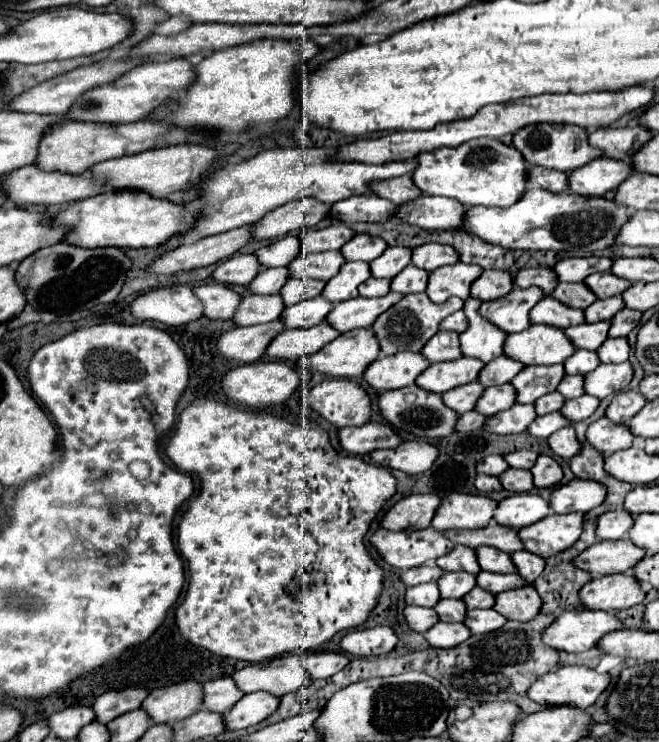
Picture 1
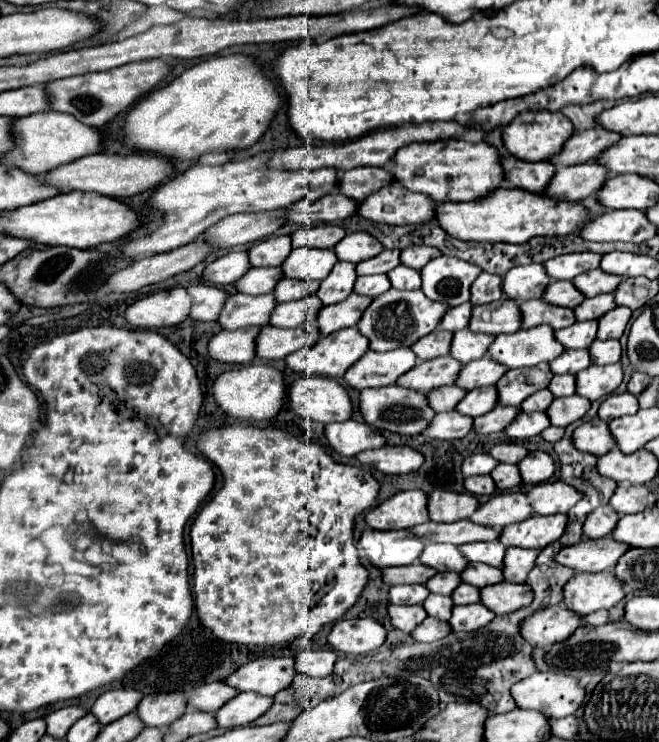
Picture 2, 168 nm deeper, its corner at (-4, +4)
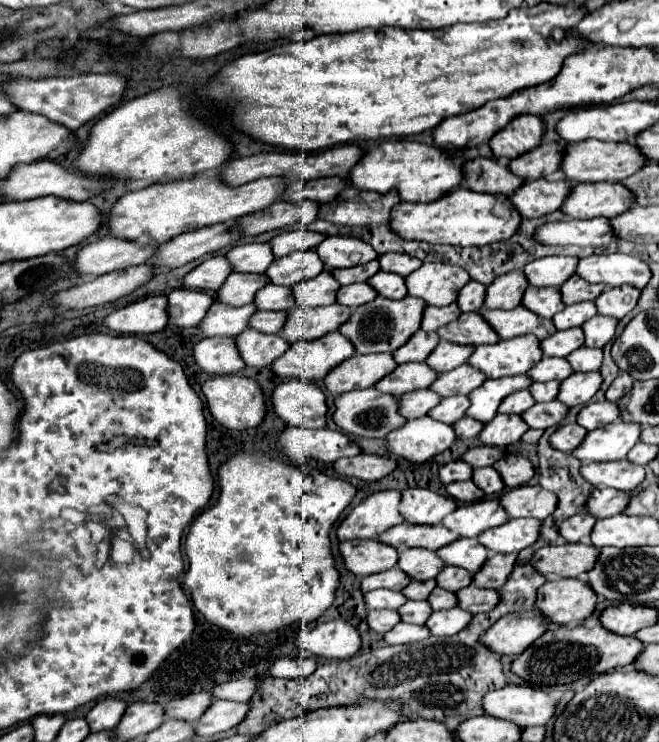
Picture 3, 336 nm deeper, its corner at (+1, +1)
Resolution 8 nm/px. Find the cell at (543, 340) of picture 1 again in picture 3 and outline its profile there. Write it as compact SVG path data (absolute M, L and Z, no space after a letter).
M534 335L506 339L494 345L476 347L468 363L486 373L488 379L528 373L542 359L540 341Z

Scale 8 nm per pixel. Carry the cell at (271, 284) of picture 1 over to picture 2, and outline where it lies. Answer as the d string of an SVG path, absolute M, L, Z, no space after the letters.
M249 268L245 276L241 276L235 282L237 292L257 296L257 294L269 294L273 292L275 284L283 278L281 268Z

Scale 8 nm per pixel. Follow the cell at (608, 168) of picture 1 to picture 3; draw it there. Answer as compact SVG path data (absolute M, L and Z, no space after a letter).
M536 179L524 183L524 187L520 187L520 191L516 191L516 195L512 195L510 199L520 215L524 215L524 219L532 219L558 211L566 201L568 193L570 185L566 179Z

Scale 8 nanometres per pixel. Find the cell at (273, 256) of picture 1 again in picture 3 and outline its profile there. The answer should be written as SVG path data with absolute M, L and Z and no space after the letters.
M270 243L238 245L238 247L232 247L226 257L232 263L234 271L240 271L240 273L264 273L268 265L274 261Z

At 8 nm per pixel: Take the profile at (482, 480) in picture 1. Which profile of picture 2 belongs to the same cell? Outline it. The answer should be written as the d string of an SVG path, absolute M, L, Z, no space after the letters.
M471 476L463 482L465 490L473 496L491 496L495 492L495 482L491 476Z

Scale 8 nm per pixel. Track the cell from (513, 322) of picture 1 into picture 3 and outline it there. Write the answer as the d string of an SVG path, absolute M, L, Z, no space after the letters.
M462 313L460 319L448 323L438 331L440 339L460 343L460 345L484 345L498 343L498 333L488 325L488 321L480 313Z

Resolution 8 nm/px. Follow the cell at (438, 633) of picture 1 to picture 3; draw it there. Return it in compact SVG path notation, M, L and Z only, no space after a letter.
M398 623L388 635L384 635L388 645L404 645L404 643L414 643L428 639L432 633L426 625L412 625L412 623Z

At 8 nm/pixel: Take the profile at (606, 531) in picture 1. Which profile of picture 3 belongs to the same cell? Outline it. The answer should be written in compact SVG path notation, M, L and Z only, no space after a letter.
M582 511L580 515L574 515L572 519L568 519L560 525L560 535L568 543L588 541L588 537L592 535L594 525L596 525L596 517L592 517L588 511Z

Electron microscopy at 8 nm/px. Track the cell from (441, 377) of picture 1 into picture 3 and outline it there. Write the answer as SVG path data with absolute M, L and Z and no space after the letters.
M406 363L398 365L392 375L386 375L380 383L376 383L376 389L402 397L404 393L416 389L428 389L436 379L438 373L432 371L426 363Z

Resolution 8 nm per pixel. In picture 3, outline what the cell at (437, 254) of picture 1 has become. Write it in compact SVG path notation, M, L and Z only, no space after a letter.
M384 253L378 259L380 259L380 267L384 271L398 273L402 277L408 277L412 271L416 271L422 265L420 259L416 259L412 255L406 255L406 253Z

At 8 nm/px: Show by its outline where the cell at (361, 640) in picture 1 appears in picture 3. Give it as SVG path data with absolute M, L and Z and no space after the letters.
M344 619L316 625L312 631L299 631L294 640L298 649L324 659L350 659L362 647L362 637Z

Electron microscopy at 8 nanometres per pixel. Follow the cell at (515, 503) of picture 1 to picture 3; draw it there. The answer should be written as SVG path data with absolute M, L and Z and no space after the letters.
M488 499L460 505L458 511L444 519L444 525L462 537L478 537L482 531L504 525L506 521L510 521L510 517L500 499Z

